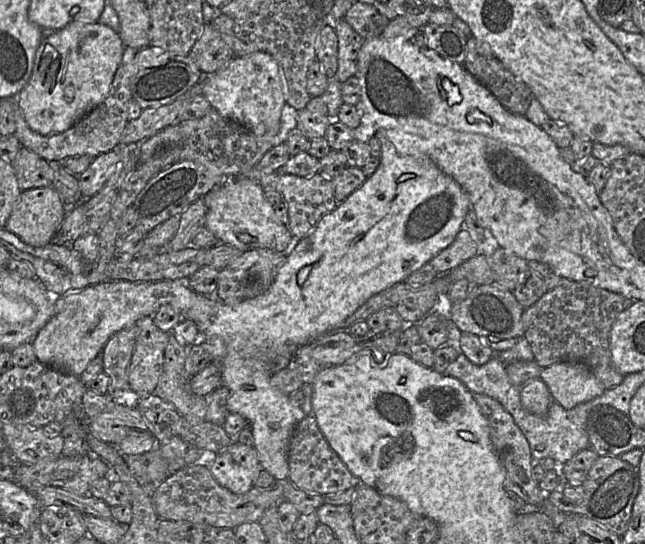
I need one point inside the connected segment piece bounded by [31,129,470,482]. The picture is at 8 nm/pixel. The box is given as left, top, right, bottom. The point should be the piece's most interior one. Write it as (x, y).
(404, 214)

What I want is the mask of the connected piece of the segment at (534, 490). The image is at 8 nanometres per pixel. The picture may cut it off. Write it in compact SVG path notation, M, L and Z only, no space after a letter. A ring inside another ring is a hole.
M483 394L472 395L488 421L494 452L505 469L505 490L510 495L518 496L525 503L541 506L546 500L546 493L549 492L542 491L538 486L539 482L532 477L532 455L525 436L515 424L512 416L497 400Z

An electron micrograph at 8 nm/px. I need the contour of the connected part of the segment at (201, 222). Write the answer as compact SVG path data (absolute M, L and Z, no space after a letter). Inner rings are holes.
M203 198L191 204L182 214L179 228L168 243L166 251L180 251L191 245L196 230L205 226L207 207Z

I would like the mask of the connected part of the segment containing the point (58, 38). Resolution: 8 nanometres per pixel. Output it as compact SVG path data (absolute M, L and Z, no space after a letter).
M73 21L44 37L31 77L18 94L18 104L29 127L41 135L67 131L108 96L125 45L118 32L98 22Z

